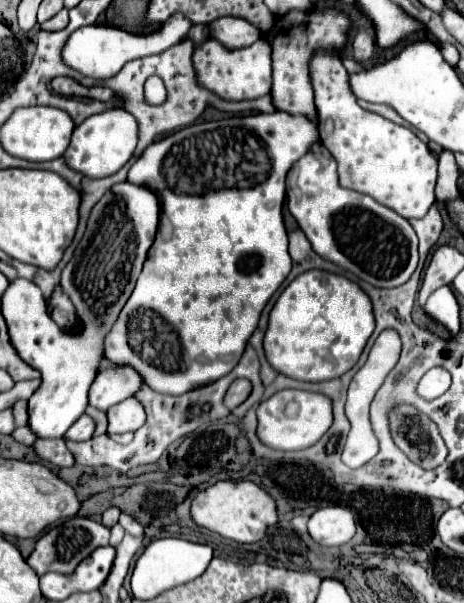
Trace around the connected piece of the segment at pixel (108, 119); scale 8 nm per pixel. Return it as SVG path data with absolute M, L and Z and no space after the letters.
M121 108L105 110L101 114L89 116L83 124L79 124L75 128L71 144L63 156L69 164L69 168L81 172L83 176L105 178L125 166L125 162L133 156L133 152L137 148L137 138L139 138L139 124L133 114L129 114L127 110L121 110Z

